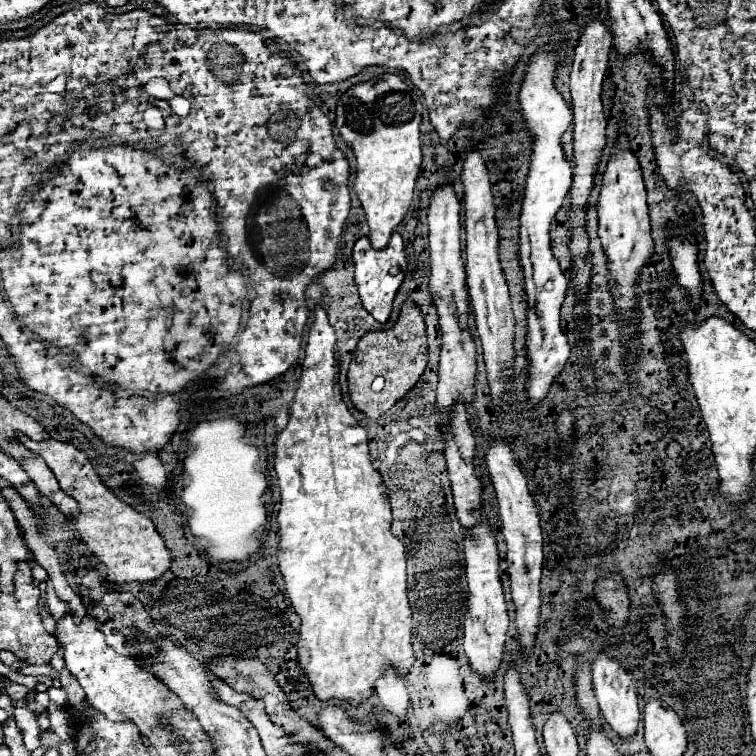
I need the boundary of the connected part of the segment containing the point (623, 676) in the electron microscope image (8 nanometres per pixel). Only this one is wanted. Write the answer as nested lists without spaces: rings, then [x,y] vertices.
[[[604,651],[598,653],[598,657],[592,663],[592,681],[594,681],[594,693],[602,711],[602,717],[610,723],[610,727],[620,735],[620,737],[630,737],[638,729],[640,721],[640,711],[638,711],[638,697],[636,697],[636,687],[630,677],[630,673],[620,665],[618,659],[606,655]]]

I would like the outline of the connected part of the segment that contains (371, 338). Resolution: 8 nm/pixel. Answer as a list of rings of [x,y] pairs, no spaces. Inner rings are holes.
[[[408,301],[404,303],[398,321],[392,329],[386,331],[368,331],[360,337],[354,357],[348,371],[348,391],[350,401],[354,407],[362,413],[366,413],[372,419],[378,419],[382,413],[386,413],[398,399],[402,399],[420,379],[428,363],[428,345],[426,345],[426,327],[424,317],[416,303]],[[382,375],[386,379],[386,385],[380,393],[374,393],[370,389],[370,383],[374,377]]]

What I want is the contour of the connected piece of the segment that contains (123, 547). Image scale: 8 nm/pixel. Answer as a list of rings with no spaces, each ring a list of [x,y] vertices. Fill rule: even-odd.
[[[18,435],[18,439],[26,449],[34,451],[46,461],[46,465],[56,475],[62,491],[80,503],[80,513],[70,519],[70,531],[80,541],[84,541],[88,549],[106,565],[106,579],[110,583],[122,585],[132,581],[156,581],[170,569],[172,555],[164,539],[156,531],[152,519],[118,499],[118,495],[102,483],[90,459],[80,449],[56,439],[46,439],[38,443],[28,439],[26,435]]]

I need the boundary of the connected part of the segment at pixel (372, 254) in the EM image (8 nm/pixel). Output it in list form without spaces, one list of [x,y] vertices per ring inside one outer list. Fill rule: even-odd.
[[[394,233],[390,237],[390,243],[384,247],[384,249],[374,249],[368,241],[368,237],[360,237],[356,243],[354,243],[354,265],[356,265],[356,271],[354,271],[354,281],[356,281],[356,287],[358,287],[358,293],[360,293],[360,301],[364,305],[364,309],[380,323],[388,321],[390,317],[390,311],[392,311],[392,301],[394,301],[394,295],[404,279],[404,267],[406,267],[406,255],[404,255],[404,247],[402,247],[402,237],[398,233]],[[392,267],[398,267],[400,271],[396,275],[390,273]]]

